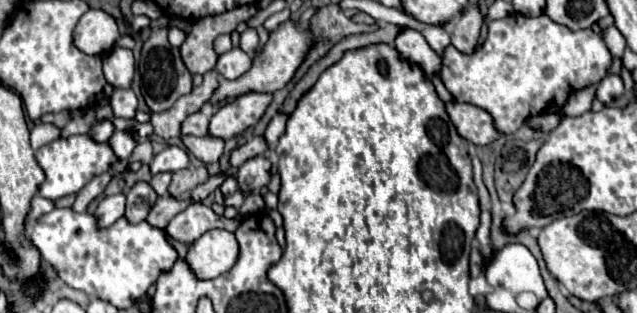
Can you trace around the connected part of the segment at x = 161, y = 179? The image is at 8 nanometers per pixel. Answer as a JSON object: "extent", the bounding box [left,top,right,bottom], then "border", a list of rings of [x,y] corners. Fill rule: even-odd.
{"extent":[151,172,171,196],"border":[[[169,172],[155,174],[155,176],[153,176],[153,180],[151,180],[151,188],[153,188],[153,190],[159,194],[159,196],[167,194],[169,184],[171,184],[171,174],[169,174]]]}

